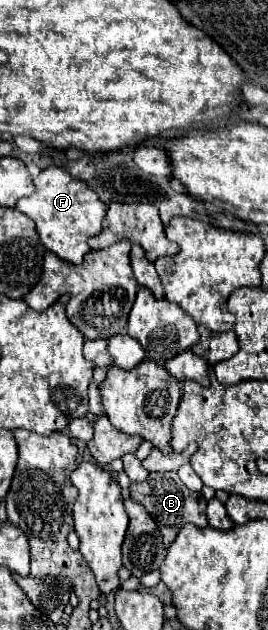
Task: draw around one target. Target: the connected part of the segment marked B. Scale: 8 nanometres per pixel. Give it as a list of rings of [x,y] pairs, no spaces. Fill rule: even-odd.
[[[153,472],[149,474],[149,478],[141,484],[131,484],[131,498],[137,500],[139,504],[143,504],[147,508],[147,512],[153,516],[153,520],[157,522],[161,536],[163,536],[163,544],[169,546],[177,532],[185,526],[185,524],[197,524],[199,528],[207,526],[207,516],[205,516],[205,506],[207,500],[203,498],[201,492],[193,492],[189,490],[175,472]]]

